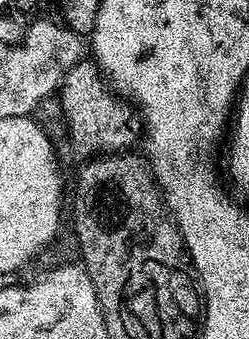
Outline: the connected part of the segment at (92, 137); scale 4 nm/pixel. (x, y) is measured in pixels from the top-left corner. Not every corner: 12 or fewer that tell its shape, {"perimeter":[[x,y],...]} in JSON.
{"perimeter":[[79,60],[58,89],[84,158],[125,151],[137,109]]}

